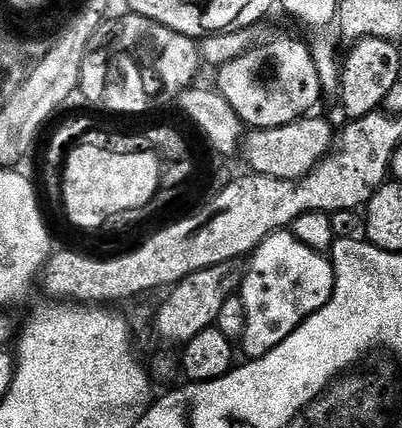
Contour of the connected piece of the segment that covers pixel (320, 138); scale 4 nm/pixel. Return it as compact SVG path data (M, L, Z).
M306 115L297 121L287 123L274 129L253 129L244 138L243 154L252 172L262 173L275 179L298 181L305 177L332 150L335 140L335 129L332 129L318 115Z

